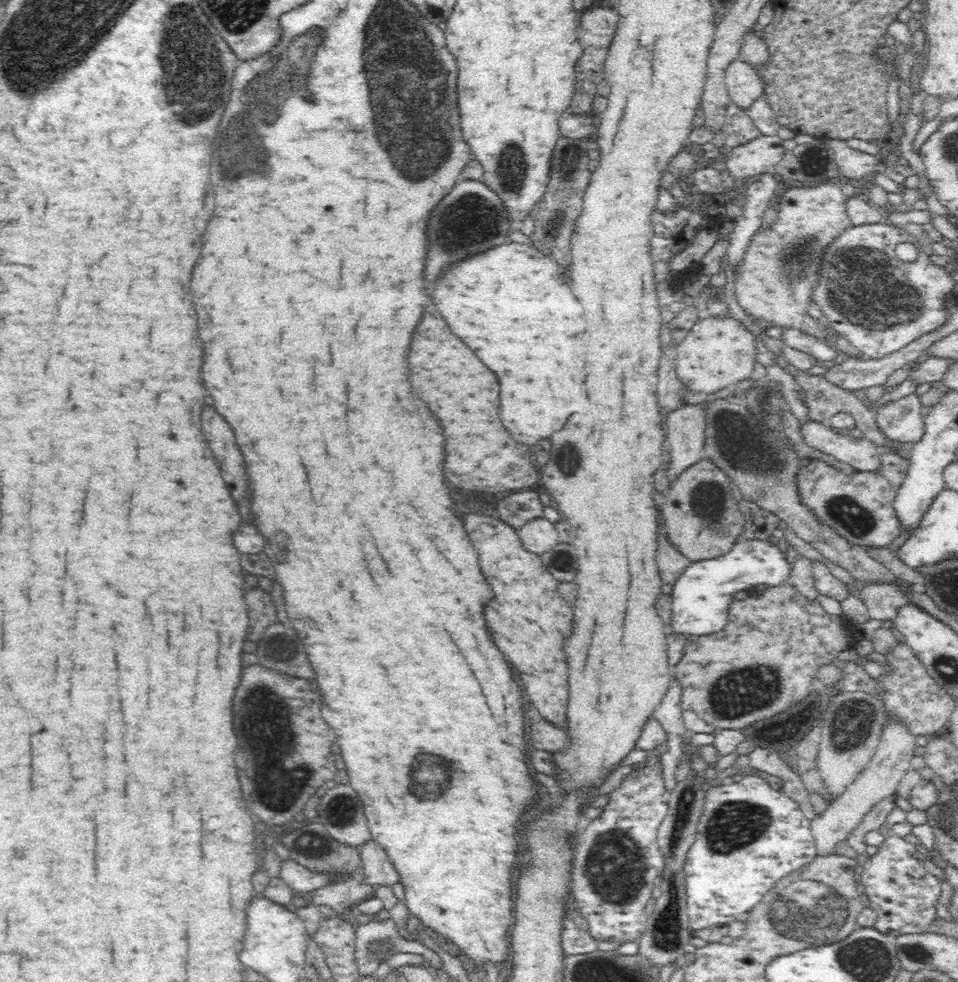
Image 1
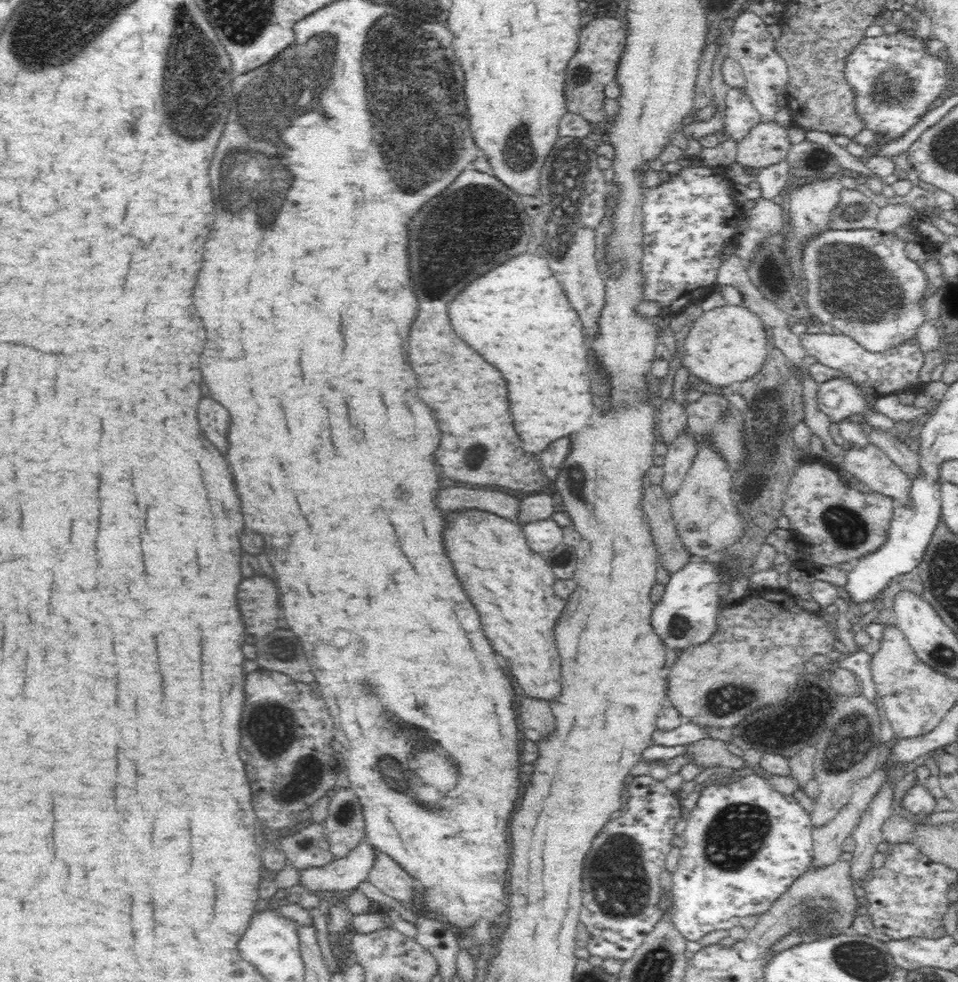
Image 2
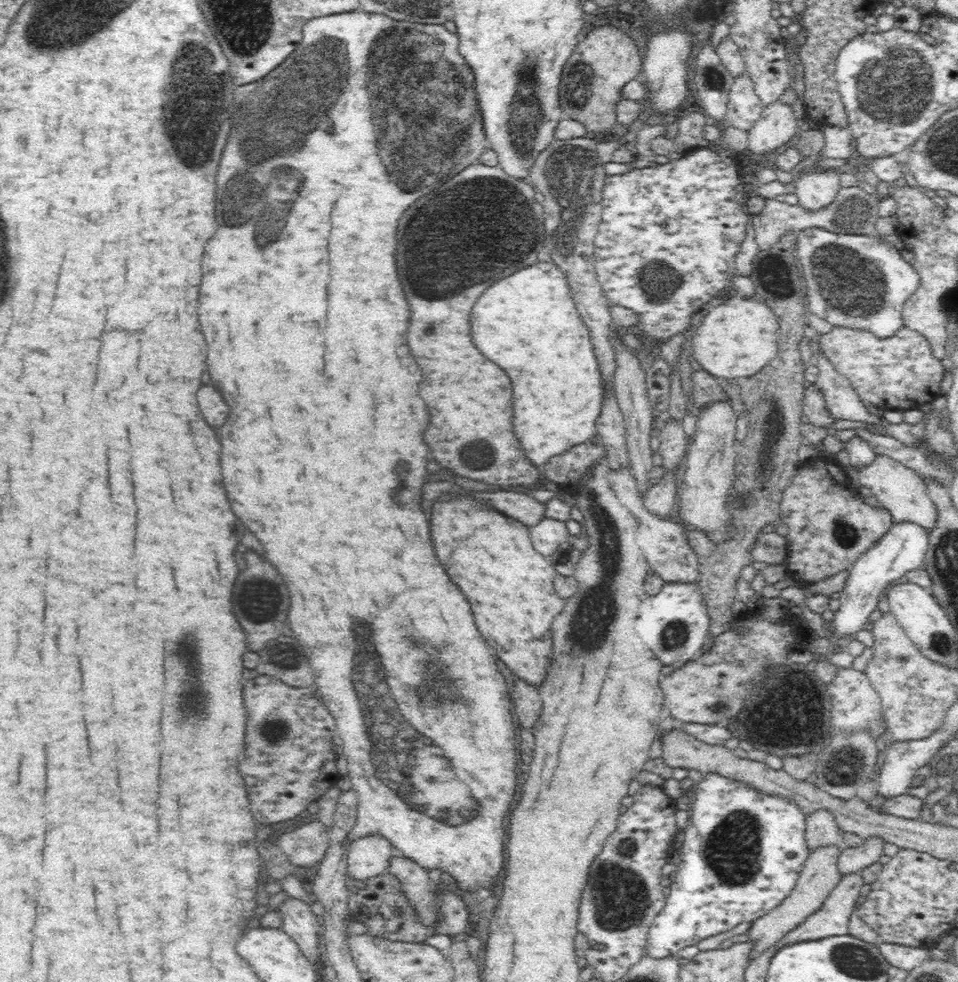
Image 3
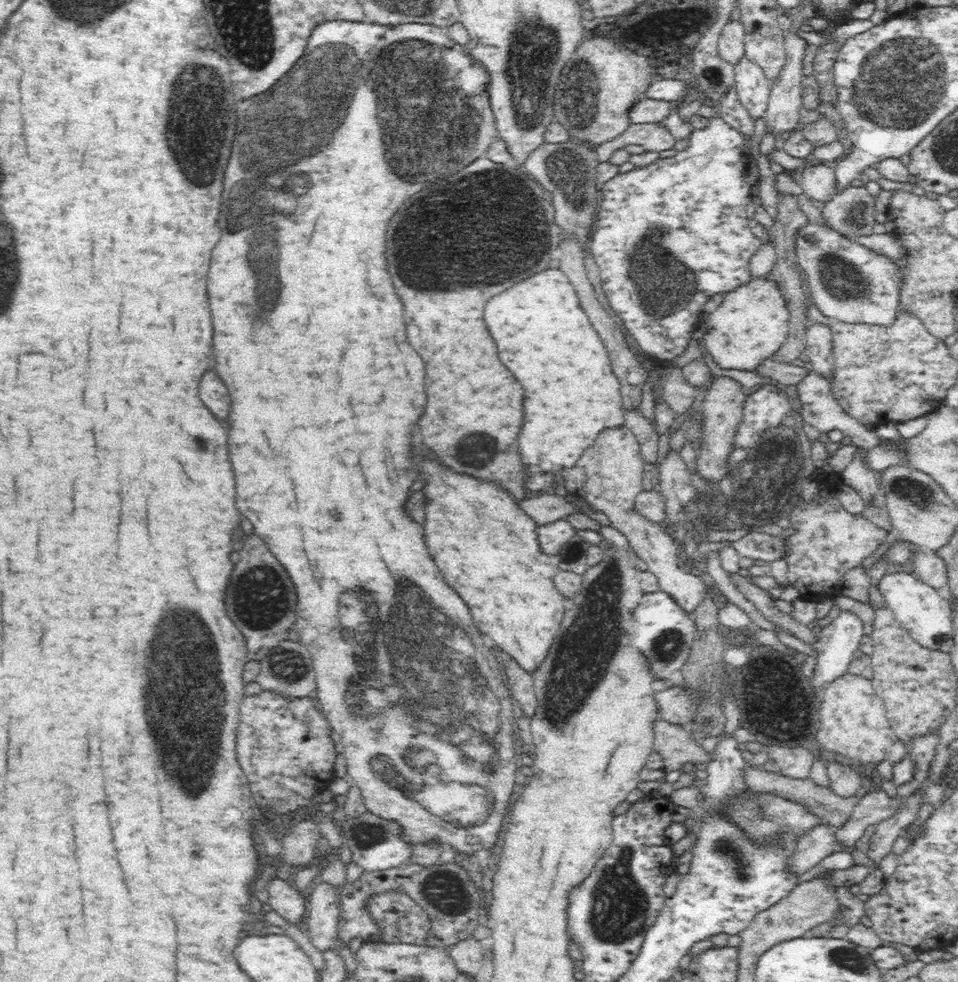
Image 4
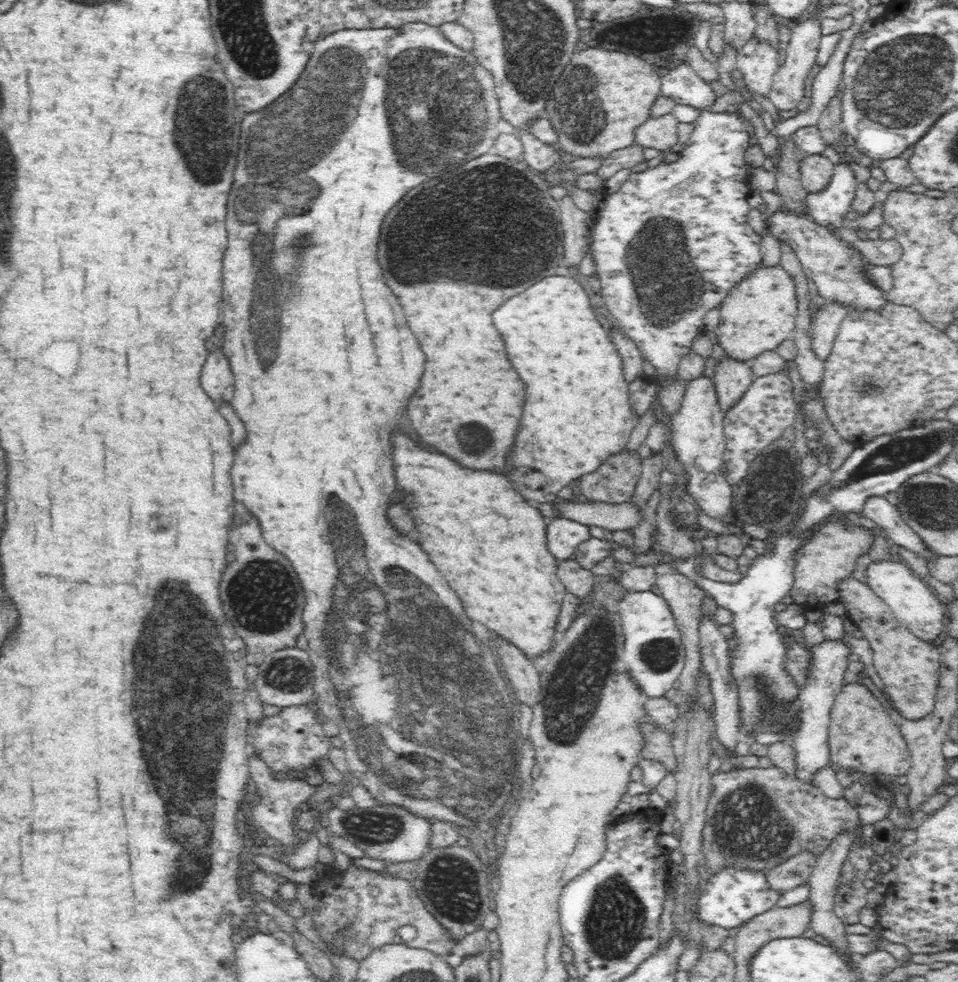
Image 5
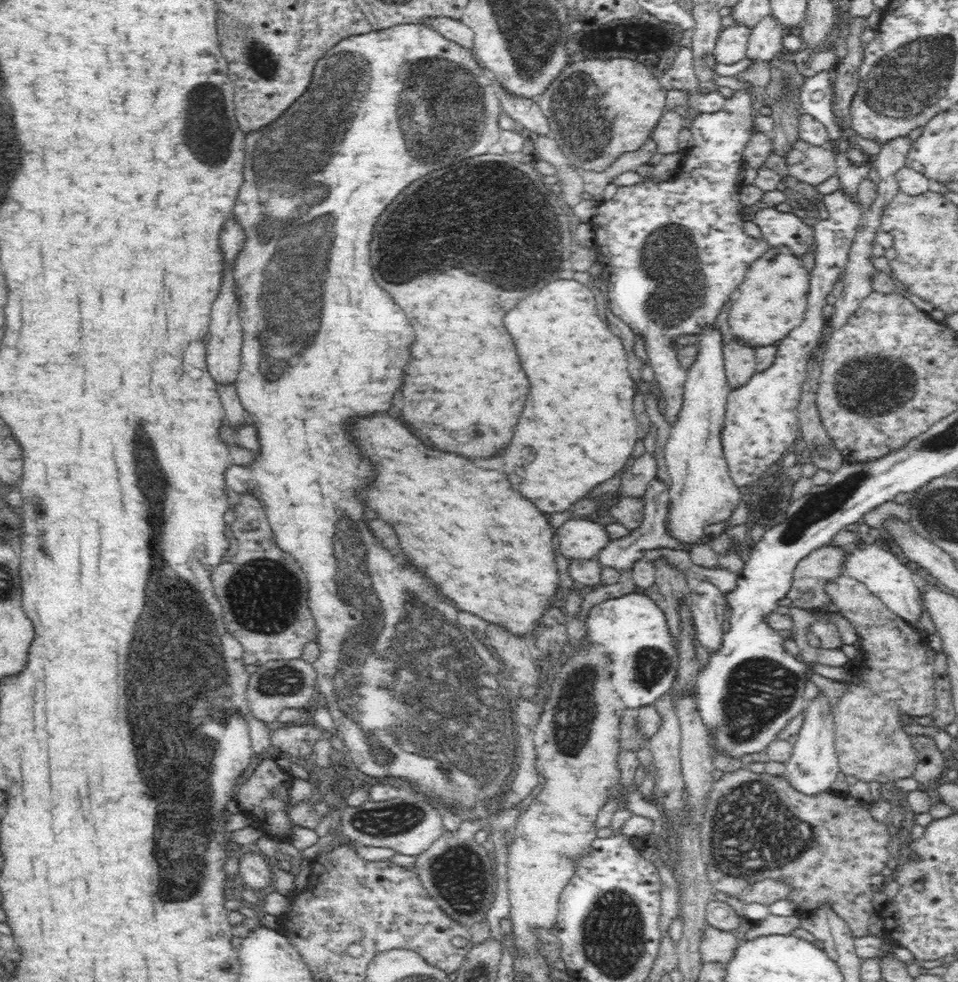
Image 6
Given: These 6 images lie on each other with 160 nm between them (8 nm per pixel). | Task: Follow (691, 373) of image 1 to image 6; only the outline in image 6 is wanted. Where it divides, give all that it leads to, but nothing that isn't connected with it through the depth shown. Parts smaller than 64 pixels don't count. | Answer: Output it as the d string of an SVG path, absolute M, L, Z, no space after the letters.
M787 245L770 247L760 255L747 270L746 278L737 289L736 296L731 299L730 310L728 310L728 325L734 340L744 343L748 347L771 346L783 341L788 333L797 328L804 321L808 306L808 294L810 294L810 276L802 263L800 256L796 256Z

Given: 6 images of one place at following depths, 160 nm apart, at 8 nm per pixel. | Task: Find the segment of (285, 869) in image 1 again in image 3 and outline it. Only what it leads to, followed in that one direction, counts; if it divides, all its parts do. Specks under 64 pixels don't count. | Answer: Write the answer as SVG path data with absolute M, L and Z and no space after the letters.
M366 836L352 841L348 848L346 876L366 881L387 872L390 859L398 854L382 836Z

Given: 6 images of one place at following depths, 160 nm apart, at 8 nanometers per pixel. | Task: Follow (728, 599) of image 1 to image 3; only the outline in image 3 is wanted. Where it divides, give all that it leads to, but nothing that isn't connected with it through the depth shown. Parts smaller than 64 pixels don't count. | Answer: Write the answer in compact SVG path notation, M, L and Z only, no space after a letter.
M665 582L656 596L642 602L638 616L638 632L642 640L664 664L684 664L694 659L707 641L710 625L708 607L700 595L698 583L694 582Z

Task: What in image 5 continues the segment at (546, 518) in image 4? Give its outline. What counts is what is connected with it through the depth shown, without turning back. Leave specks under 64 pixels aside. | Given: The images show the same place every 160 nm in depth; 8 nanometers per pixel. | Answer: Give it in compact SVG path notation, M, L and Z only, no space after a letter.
M576 500L555 503L560 518L574 520L586 526L597 526L611 531L632 529L644 518L642 509L632 501L620 504L580 502Z

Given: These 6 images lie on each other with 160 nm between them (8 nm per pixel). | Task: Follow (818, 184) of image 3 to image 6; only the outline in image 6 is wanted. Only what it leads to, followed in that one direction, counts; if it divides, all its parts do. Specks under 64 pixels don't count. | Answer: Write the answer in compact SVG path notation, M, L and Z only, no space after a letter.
M799 139L784 153L783 158L790 175L812 186L822 184L836 174L834 154L826 146L812 146Z

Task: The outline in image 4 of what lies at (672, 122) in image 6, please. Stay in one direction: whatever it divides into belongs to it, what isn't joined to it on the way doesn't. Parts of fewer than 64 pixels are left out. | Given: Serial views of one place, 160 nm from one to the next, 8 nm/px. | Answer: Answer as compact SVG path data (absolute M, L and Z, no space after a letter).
M658 123L630 124L622 134L616 138L600 143L594 151L598 162L603 163L609 160L614 151L622 149L628 144L643 146L645 151L662 152L674 148L676 139Z

